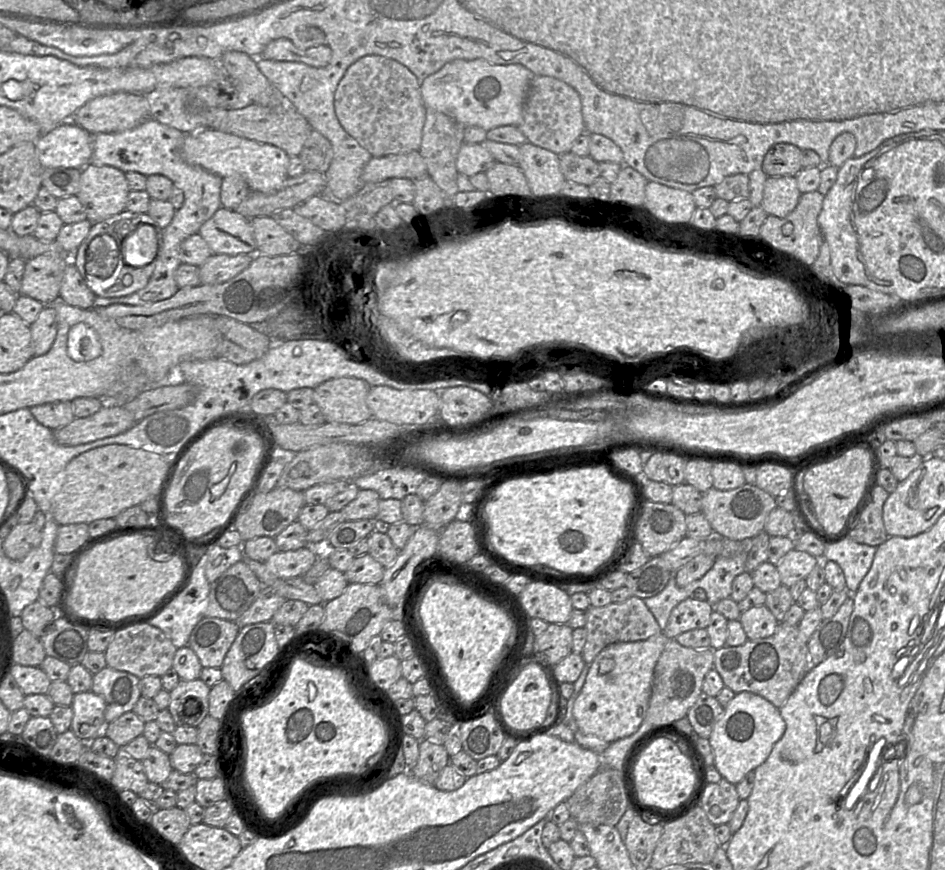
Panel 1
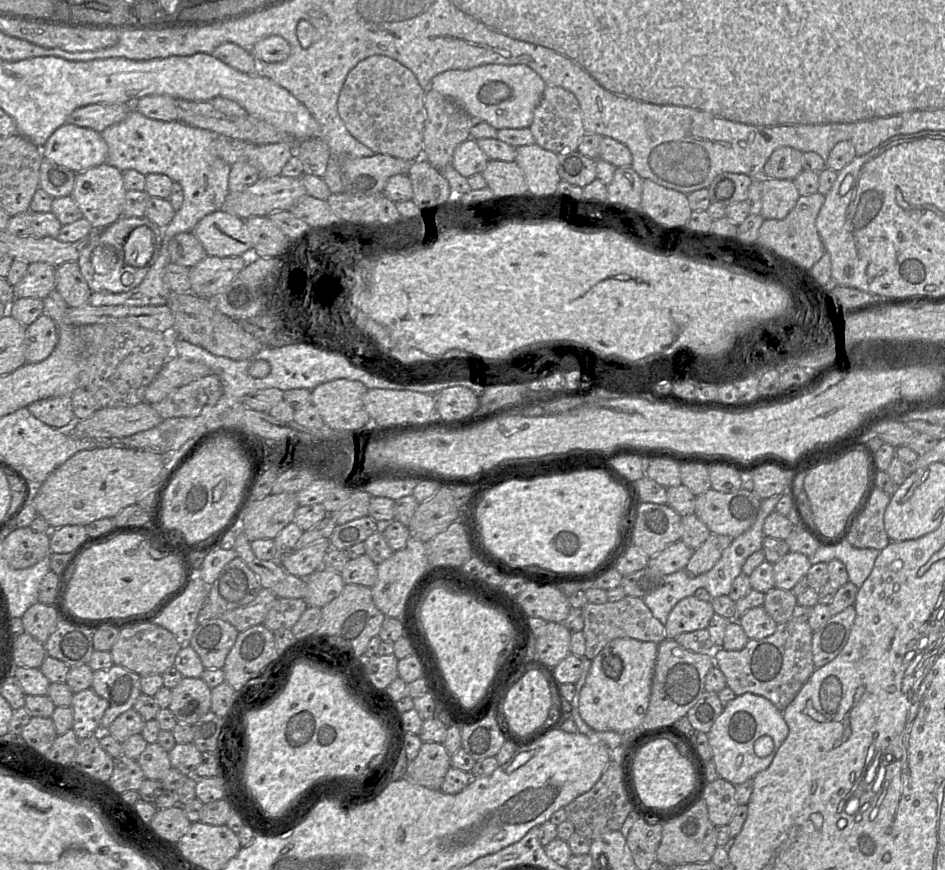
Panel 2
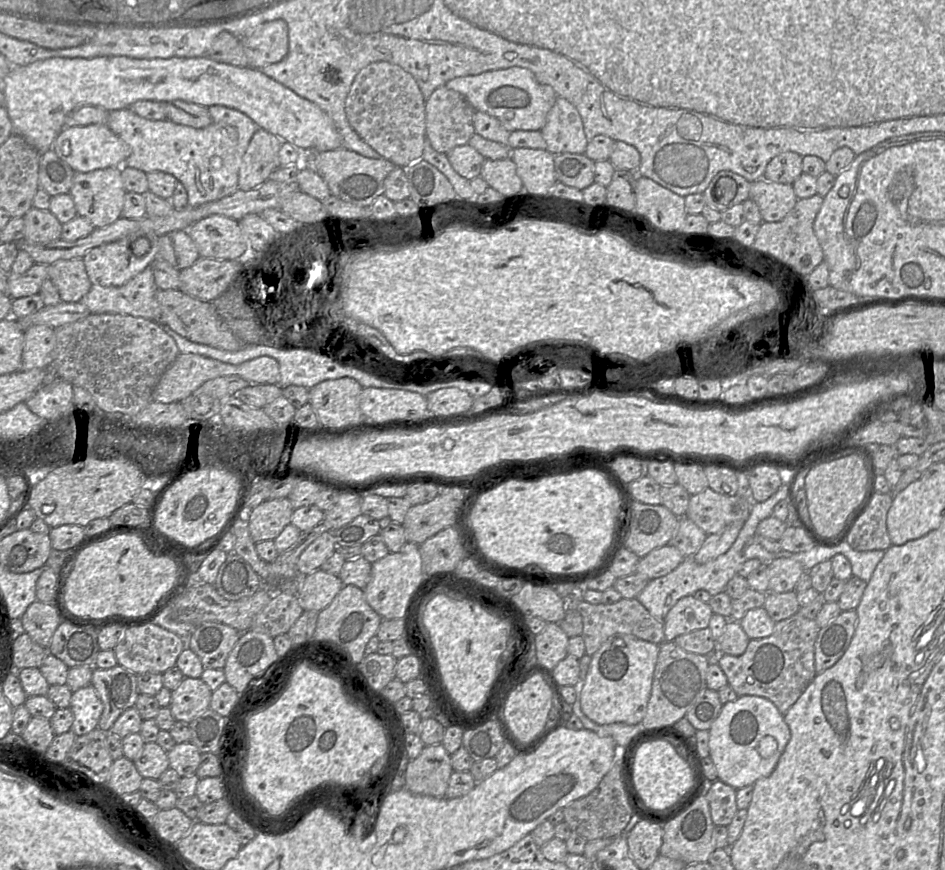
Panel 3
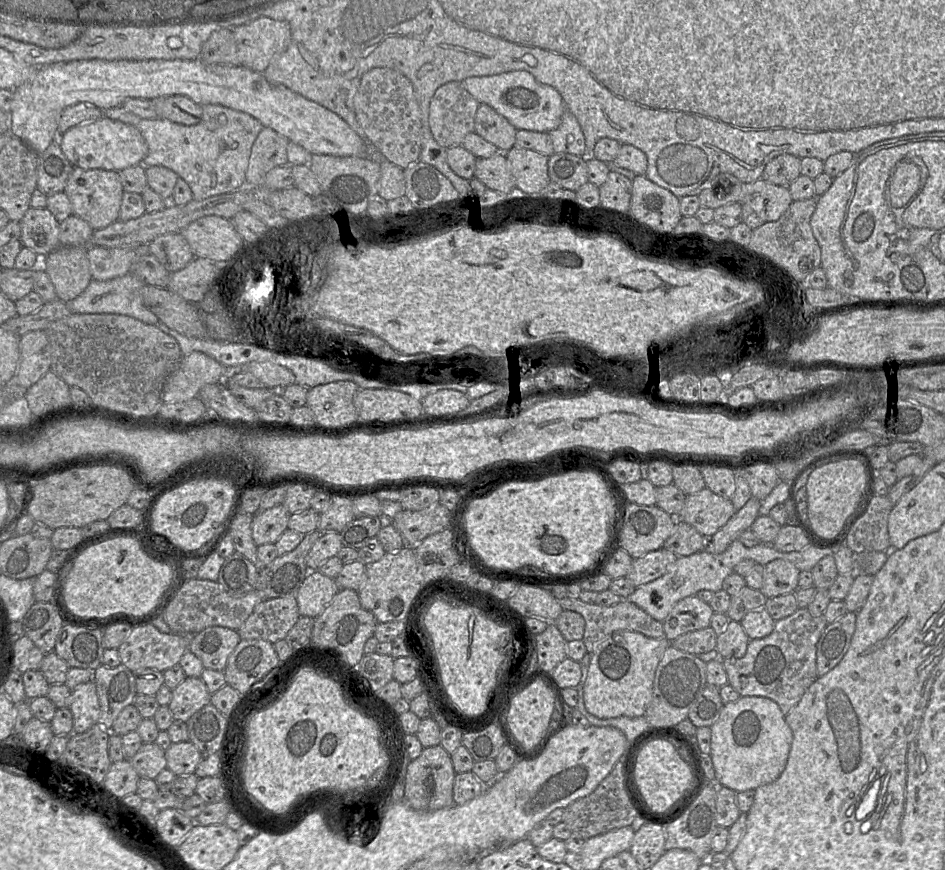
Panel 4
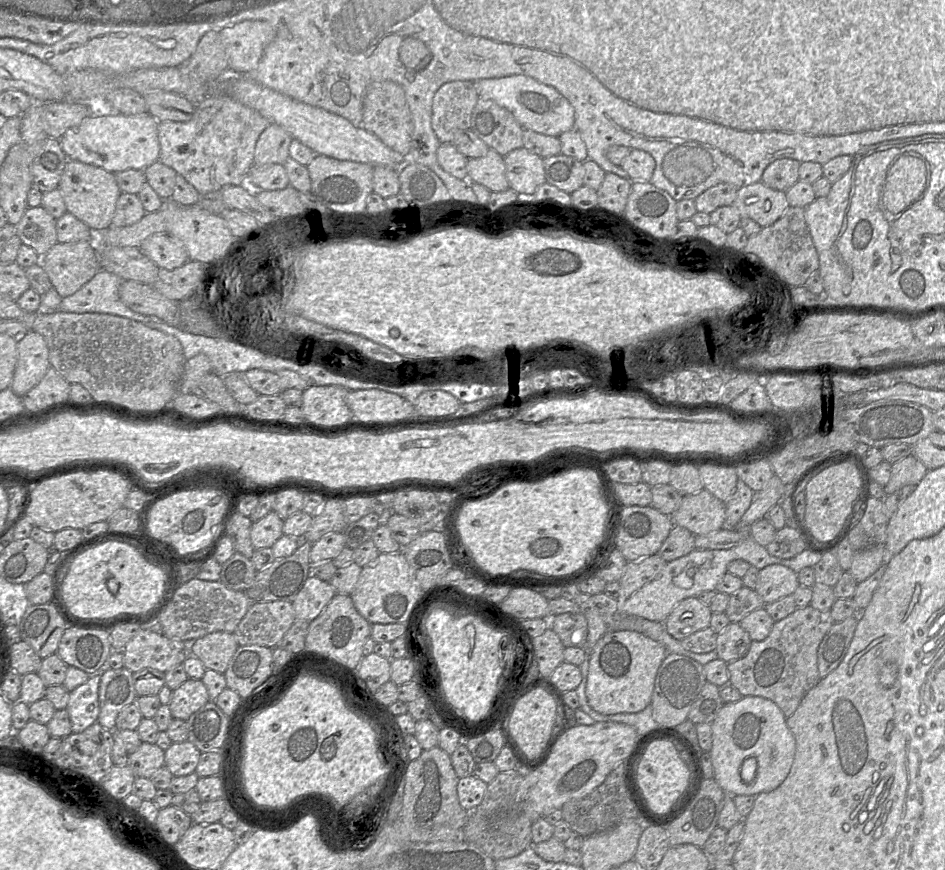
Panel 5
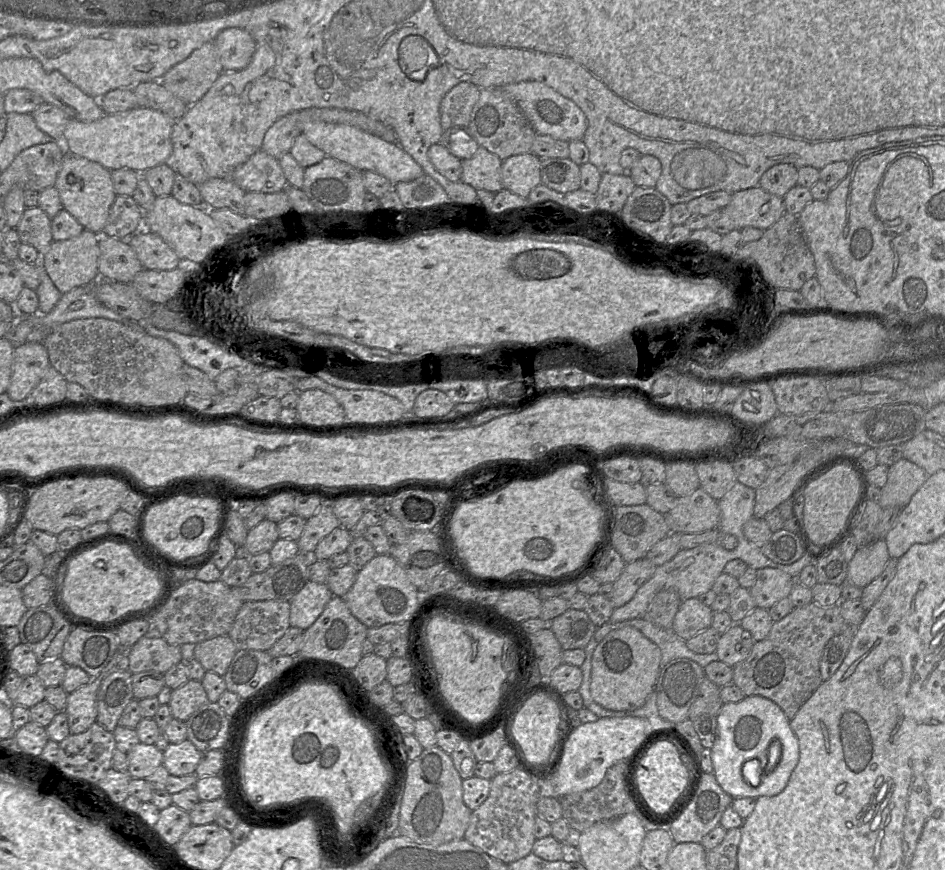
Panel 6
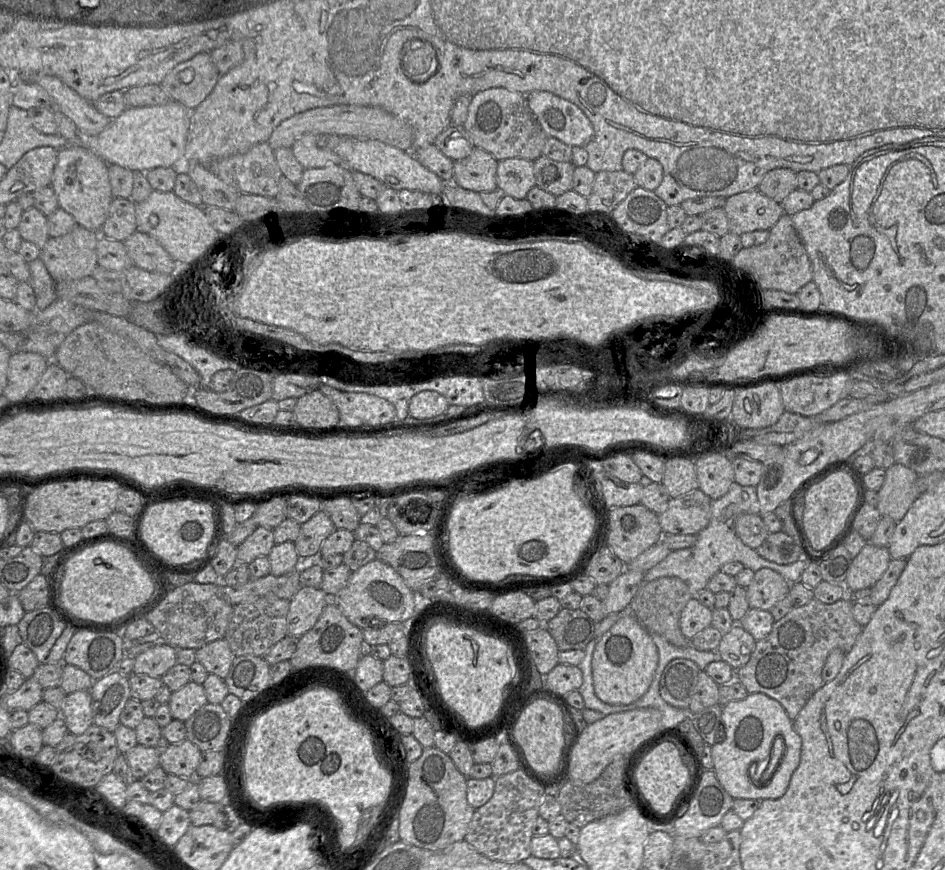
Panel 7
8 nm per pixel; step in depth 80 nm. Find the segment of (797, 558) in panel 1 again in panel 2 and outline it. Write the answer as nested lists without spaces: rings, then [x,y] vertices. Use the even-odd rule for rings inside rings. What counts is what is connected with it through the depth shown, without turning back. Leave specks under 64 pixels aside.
[[[788,552],[773,564],[775,587],[793,589],[800,578],[807,576],[811,566],[808,556],[799,552]]]

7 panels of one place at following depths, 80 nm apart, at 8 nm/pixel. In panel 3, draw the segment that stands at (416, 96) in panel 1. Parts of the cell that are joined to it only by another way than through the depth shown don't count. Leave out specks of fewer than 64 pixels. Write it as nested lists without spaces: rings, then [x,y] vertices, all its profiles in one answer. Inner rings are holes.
[[[375,62],[355,77],[346,98],[345,111],[351,127],[363,141],[396,167],[406,167],[422,159],[426,101],[408,72],[388,62]]]

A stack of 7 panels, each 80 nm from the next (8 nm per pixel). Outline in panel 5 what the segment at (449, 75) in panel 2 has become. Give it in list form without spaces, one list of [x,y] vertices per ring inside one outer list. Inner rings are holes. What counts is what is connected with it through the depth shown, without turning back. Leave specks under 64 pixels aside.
[[[511,75],[473,82],[479,98],[494,101],[507,109],[523,130],[531,130],[548,136],[558,137],[574,128],[575,118],[572,105],[553,87],[525,75]]]

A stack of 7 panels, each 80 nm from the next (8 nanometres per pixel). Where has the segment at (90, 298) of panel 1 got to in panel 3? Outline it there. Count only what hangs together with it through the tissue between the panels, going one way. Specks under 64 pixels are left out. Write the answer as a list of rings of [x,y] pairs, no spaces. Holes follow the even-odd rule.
[[[82,258],[58,260],[48,265],[48,278],[57,288],[62,302],[77,303],[92,287]]]

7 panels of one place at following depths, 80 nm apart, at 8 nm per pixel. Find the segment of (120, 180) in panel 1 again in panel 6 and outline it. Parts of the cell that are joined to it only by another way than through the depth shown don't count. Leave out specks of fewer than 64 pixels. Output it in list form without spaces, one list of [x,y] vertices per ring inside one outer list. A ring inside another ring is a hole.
[[[65,153],[54,187],[59,192],[63,209],[67,210],[84,229],[101,236],[110,208],[117,196],[111,171],[97,162]]]

